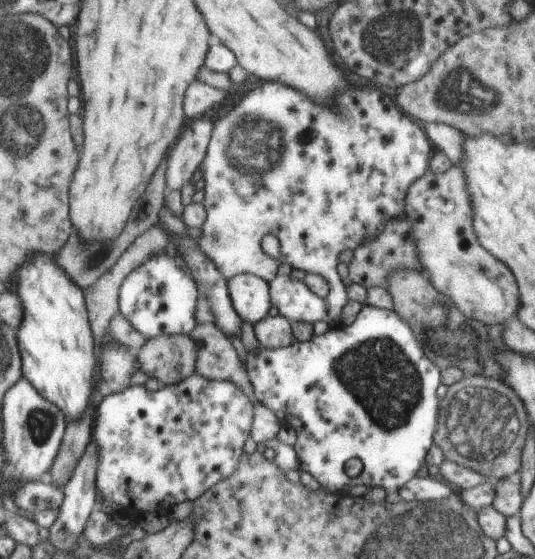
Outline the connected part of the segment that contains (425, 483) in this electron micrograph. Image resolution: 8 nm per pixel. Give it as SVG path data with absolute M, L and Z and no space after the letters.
M432 476L414 477L398 490L401 502L405 503L439 502L449 496L449 493L449 486L445 484L445 481L436 480Z

